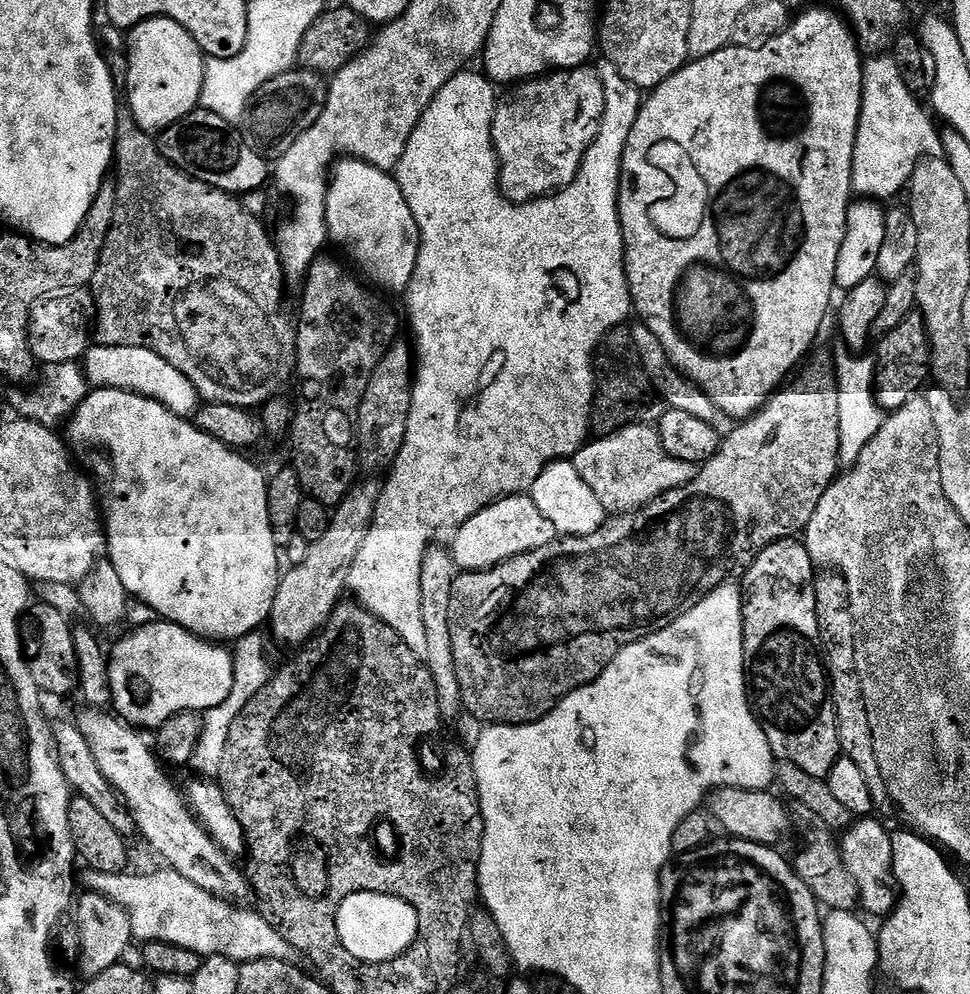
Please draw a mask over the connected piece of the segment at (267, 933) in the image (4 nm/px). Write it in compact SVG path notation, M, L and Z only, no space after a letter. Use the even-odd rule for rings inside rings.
M91 870L85 871L84 880L89 884L91 891L93 893L104 896L108 900L112 900L123 910L125 914L128 915L128 921L132 927L132 935L137 941L147 942L147 941L156 941L158 943L170 943L174 946L184 947L186 950L194 951L201 958L222 955L227 959L233 960L235 962L245 962L258 959L282 959L291 961L293 959L294 953L290 942L286 942L286 938L282 938L282 934L275 926L272 925L272 921L265 918L259 911L244 908L248 906L237 906L231 900L224 900L220 896L215 896L210 894L206 890L202 890L198 886L194 886L194 882L190 882L190 878L182 878L182 874L173 872L171 870L163 870L164 872L152 872L149 876L128 876L129 874L102 874L101 872L94 872Z

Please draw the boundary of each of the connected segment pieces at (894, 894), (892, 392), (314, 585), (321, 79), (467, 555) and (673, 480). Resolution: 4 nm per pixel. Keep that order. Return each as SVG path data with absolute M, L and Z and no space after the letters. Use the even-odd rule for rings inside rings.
M860 818L855 821L843 833L844 837L839 837L840 857L844 863L844 869L850 874L850 878L856 883L859 892L858 904L865 908L872 916L886 918L892 913L898 899L898 888L894 883L892 874L892 859L894 850L892 849L891 831L887 832L876 818Z
M913 310L906 318L902 318L902 322L898 322L898 326L894 326L894 330L883 333L879 339L874 355L876 405L891 414L906 406L908 399L917 395L929 383L928 335L919 311Z
M364 479L353 484L348 496L336 505L330 530L326 530L318 542L309 544L302 564L289 567L281 575L270 617L272 636L278 643L307 644L328 623L333 610L341 603L343 596L340 595L348 588L348 571L352 569L354 558L358 558L358 550L362 550L362 542L366 542L382 487L379 479Z
M299 66L270 78L270 82L250 98L244 119L239 121L238 128L246 146L269 162L279 160L302 134L306 134L306 130L310 130L310 126L314 126L314 122L318 122L328 101L328 85L329 81L321 73L309 72Z
M531 495L501 496L490 506L480 508L462 527L451 533L450 551L460 572L481 572L530 550L538 550L557 539L554 522L534 506Z
M631 424L609 436L589 439L571 462L608 514L636 512L654 498L686 486L698 471L695 464L670 458L655 427L646 424Z

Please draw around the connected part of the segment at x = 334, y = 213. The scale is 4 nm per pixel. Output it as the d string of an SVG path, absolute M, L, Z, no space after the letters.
M340 158L335 161L327 181L326 226L328 240L336 243L346 252L376 283L396 292L405 291L413 277L420 249L420 231L406 198L398 186L395 175L383 168L370 166L364 160Z

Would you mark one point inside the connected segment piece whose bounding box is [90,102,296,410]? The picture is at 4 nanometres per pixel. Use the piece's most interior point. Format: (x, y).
(188, 271)

